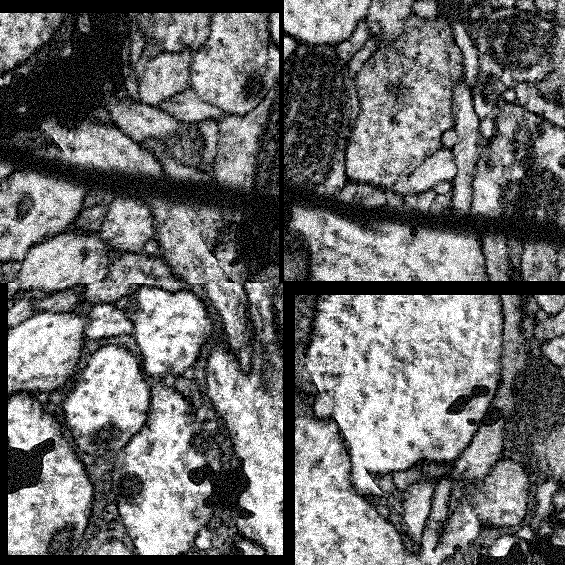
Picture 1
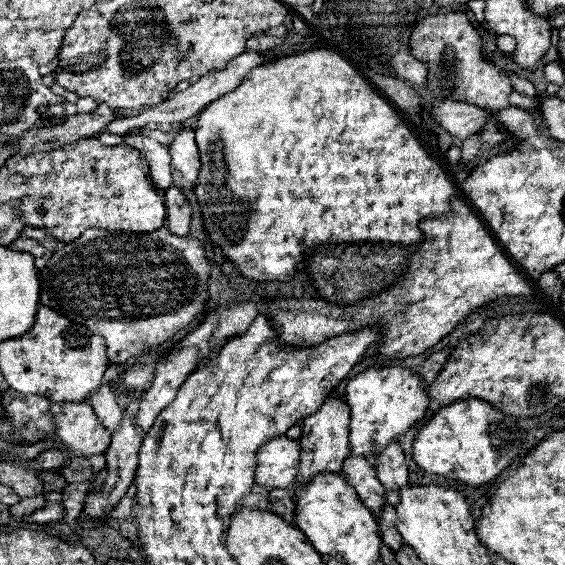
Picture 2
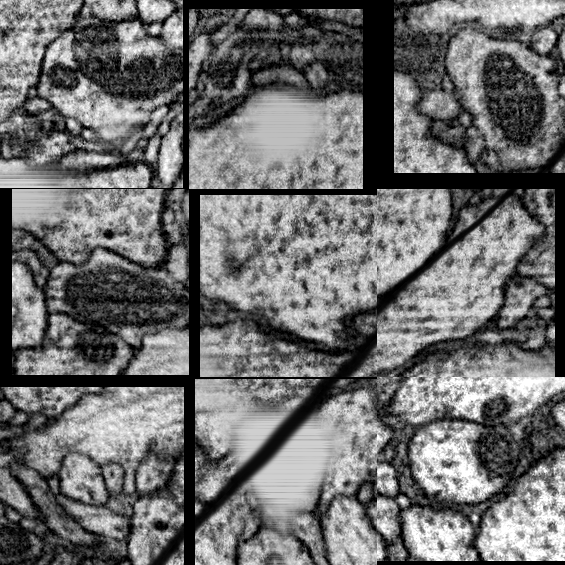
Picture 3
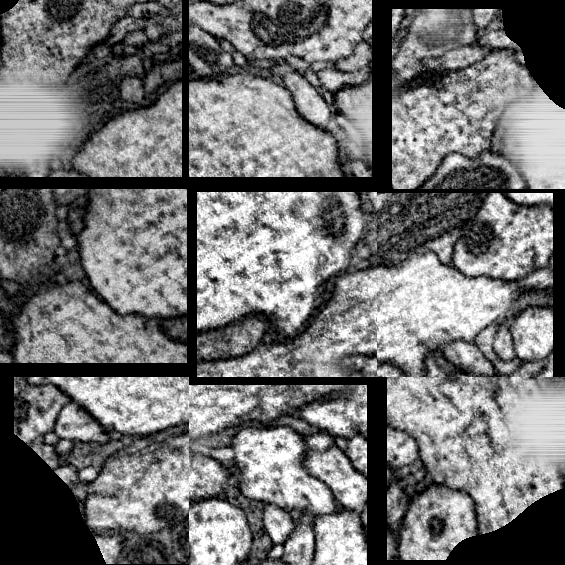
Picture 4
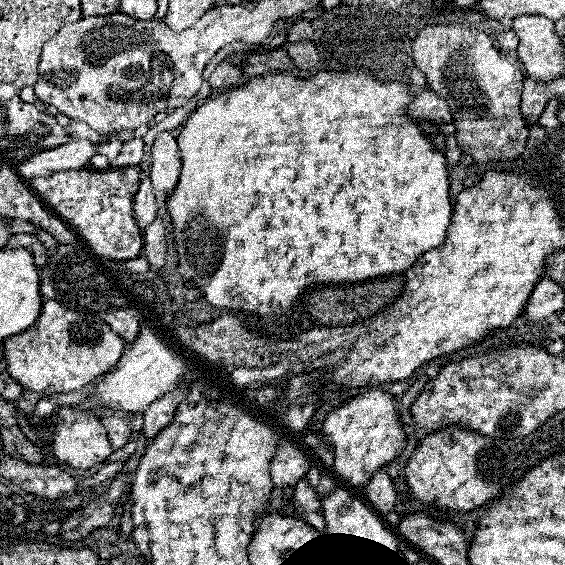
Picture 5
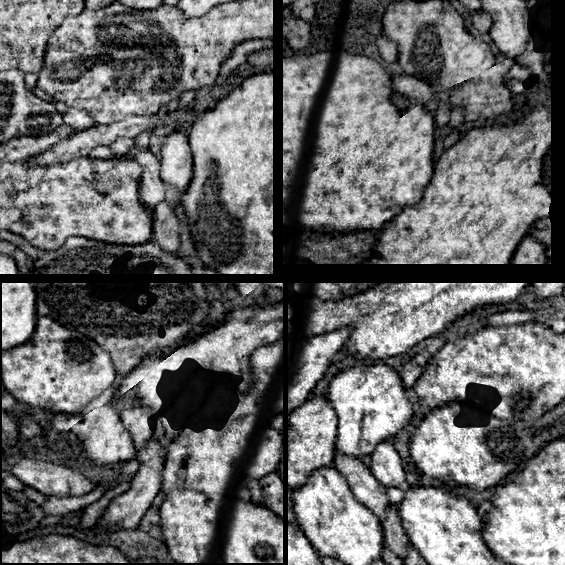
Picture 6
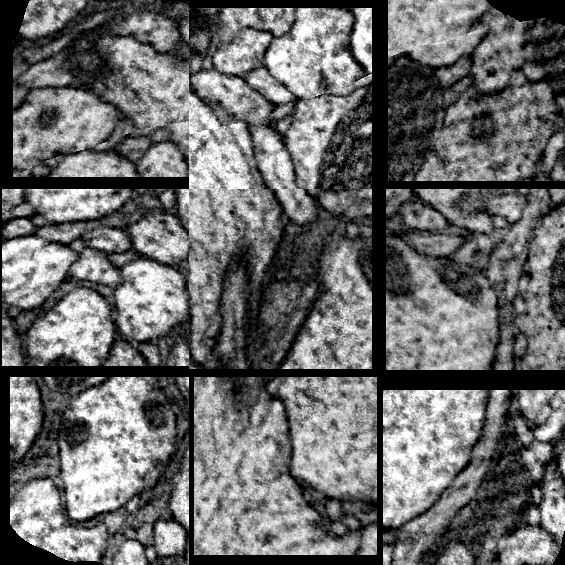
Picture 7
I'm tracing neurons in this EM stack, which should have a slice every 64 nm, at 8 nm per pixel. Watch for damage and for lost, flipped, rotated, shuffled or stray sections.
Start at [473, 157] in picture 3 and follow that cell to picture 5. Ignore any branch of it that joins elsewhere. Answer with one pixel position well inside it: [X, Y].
[454, 153]

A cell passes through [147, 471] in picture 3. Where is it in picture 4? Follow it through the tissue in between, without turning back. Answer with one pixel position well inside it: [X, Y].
[468, 358]

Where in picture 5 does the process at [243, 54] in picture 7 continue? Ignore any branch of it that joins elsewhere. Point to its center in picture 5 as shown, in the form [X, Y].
[79, 441]

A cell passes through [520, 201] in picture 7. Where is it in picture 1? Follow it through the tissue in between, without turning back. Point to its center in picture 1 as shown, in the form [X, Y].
[440, 166]

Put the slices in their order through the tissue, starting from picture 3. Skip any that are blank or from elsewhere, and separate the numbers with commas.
3, 4, 5, 6, 2, 1, 7

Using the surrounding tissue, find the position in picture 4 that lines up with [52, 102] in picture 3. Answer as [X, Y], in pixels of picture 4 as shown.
[403, 17]

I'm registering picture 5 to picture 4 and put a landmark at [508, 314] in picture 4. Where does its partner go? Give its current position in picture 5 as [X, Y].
[97, 415]

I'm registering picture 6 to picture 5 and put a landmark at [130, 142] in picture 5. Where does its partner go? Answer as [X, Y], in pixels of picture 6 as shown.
[136, 136]

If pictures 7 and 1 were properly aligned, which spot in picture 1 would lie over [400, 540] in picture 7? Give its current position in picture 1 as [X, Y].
[458, 477]

